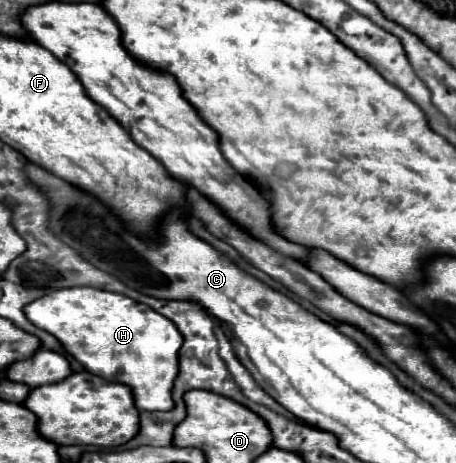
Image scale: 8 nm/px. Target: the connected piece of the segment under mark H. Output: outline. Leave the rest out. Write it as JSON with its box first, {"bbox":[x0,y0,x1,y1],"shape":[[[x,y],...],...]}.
{"bbox":[26,286,182,412],"shape":[[[76,286],[62,288],[30,302],[30,306],[26,306],[26,318],[40,330],[56,336],[66,352],[86,370],[130,386],[138,410],[156,412],[174,408],[170,390],[178,374],[182,334],[174,322],[146,304],[138,304],[124,294]]]}

